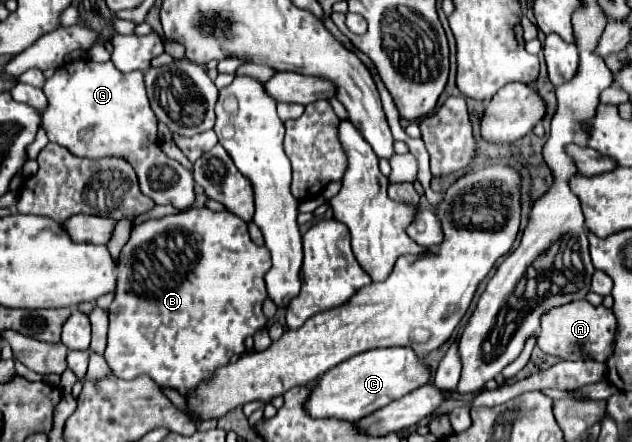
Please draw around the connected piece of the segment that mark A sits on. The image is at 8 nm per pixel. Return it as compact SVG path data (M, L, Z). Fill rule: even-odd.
M586 299L572 301L560 307L548 309L542 319L542 331L536 345L554 357L560 359L576 359L576 357L590 357L594 361L604 363L610 355L610 341L614 341L614 313L604 305L594 307Z

